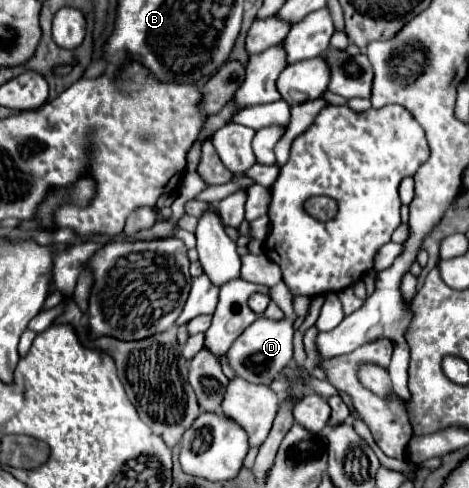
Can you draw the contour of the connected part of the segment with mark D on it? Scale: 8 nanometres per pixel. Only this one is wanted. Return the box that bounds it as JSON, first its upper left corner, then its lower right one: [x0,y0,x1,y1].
[226,281,296,386]

